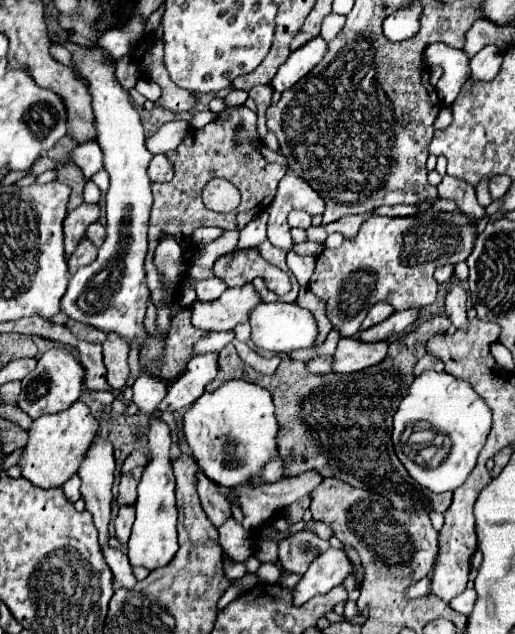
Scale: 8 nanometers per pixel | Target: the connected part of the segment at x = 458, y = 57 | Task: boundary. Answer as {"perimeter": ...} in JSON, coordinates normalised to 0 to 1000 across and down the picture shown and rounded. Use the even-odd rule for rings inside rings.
{"perimeter":[[[849,65],[825,77],[821,96],[833,106],[852,103],[860,109],[860,118],[849,131],[849,147],[864,166],[876,166],[891,150],[899,131],[911,125],[911,115],[915,115],[911,87],[899,77],[883,77],[868,68]]]}

